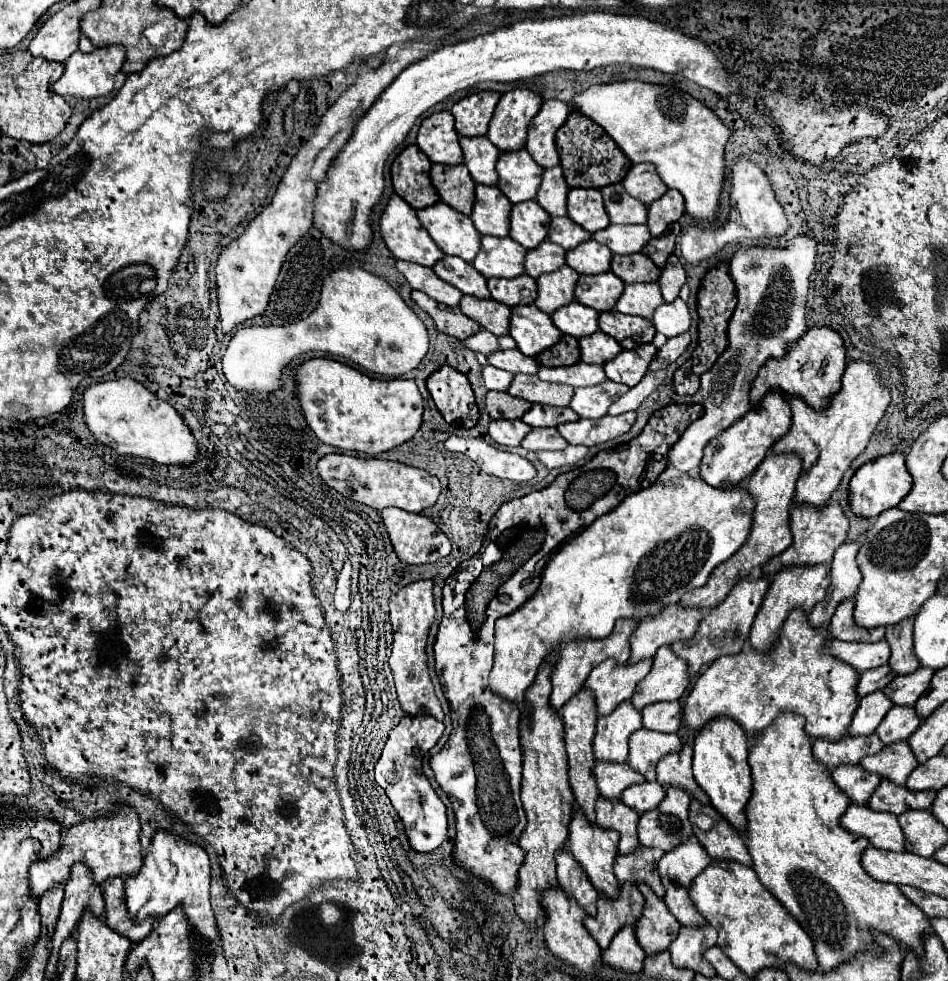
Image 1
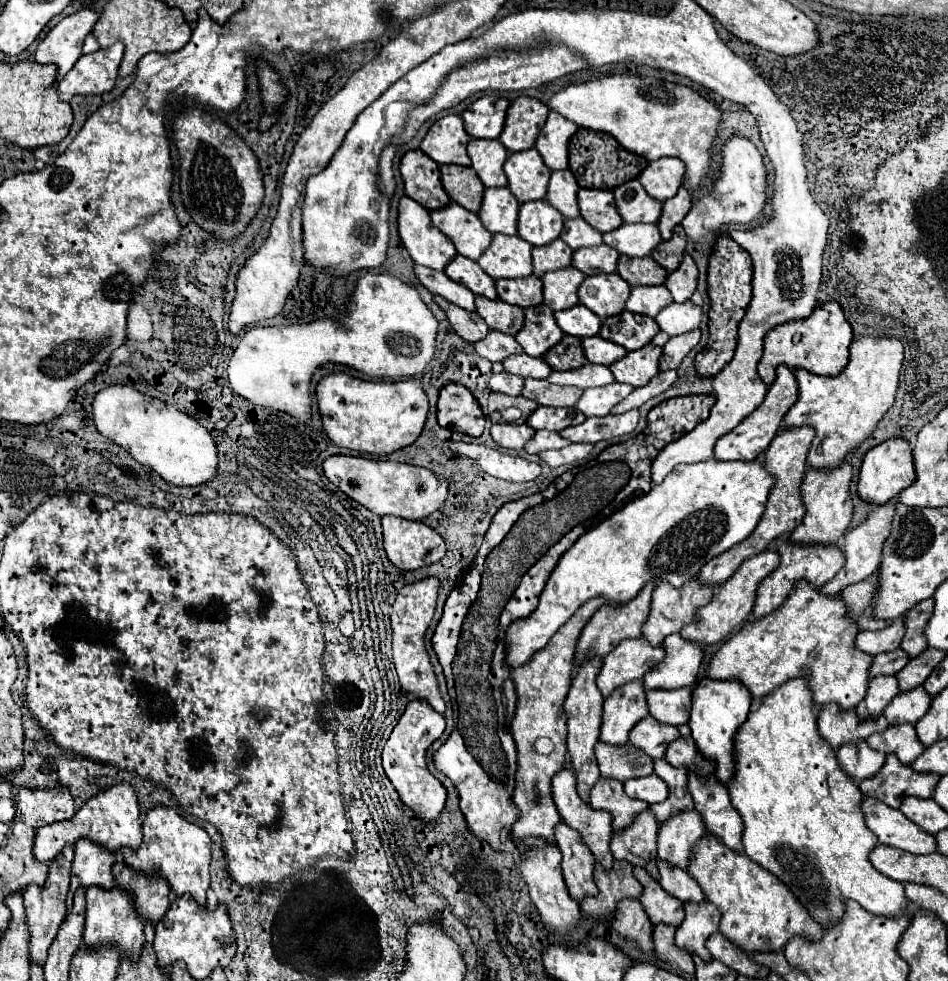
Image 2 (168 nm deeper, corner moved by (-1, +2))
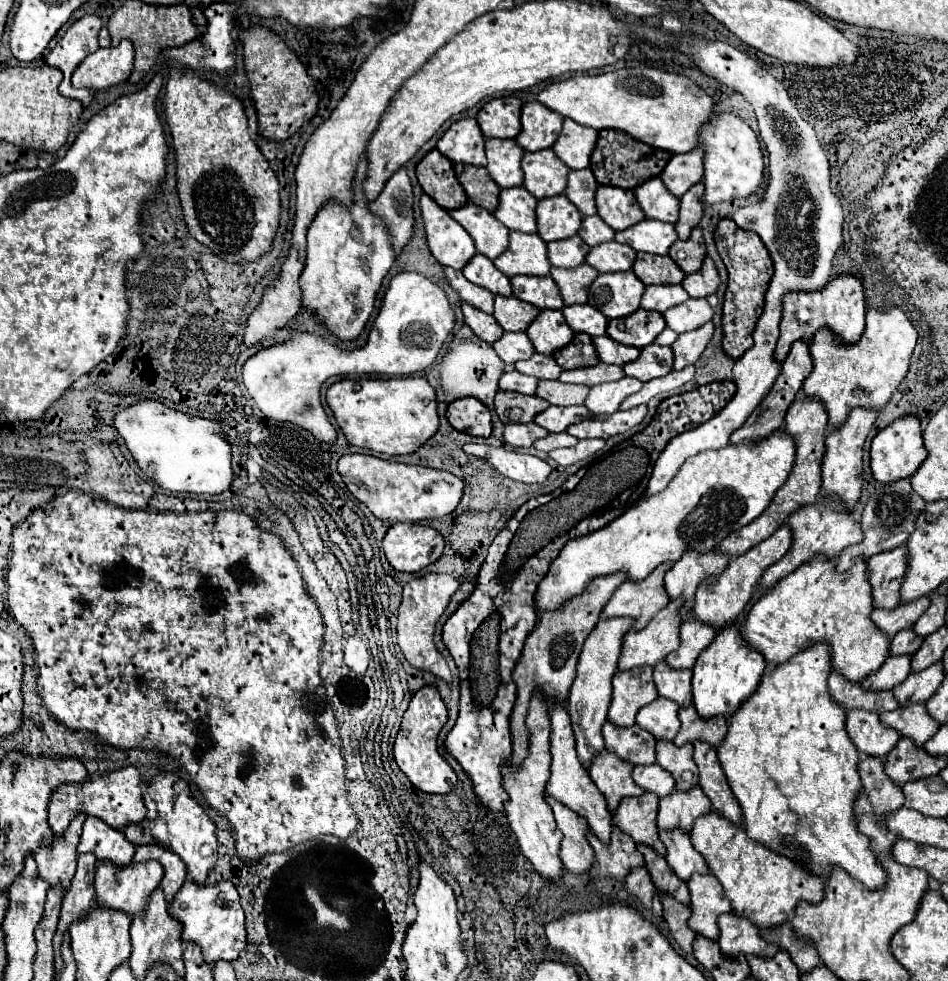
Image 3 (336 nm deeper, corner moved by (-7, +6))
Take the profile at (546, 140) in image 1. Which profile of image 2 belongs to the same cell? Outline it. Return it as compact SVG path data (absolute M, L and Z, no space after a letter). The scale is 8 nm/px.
M549 110L547 122L537 136L535 148L539 150L543 162L551 170L567 168L567 142L575 134L575 122L569 122L559 112Z

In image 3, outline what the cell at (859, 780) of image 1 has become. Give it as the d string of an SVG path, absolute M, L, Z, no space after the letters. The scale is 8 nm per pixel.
M861 708L847 712L847 732L859 754L865 756L887 756L899 740L893 728L881 724L879 714Z

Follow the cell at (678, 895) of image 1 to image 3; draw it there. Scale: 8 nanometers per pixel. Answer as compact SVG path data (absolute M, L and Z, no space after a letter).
M663 830L659 832L659 838L665 842L667 848L667 864L681 880L689 880L693 872L709 872L705 858L693 848L691 838L685 830Z

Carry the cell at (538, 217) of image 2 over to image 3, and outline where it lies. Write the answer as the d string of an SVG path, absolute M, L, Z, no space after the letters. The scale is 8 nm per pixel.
M565 194L543 198L537 206L537 234L545 242L565 240L575 236L581 228L581 212L569 202Z

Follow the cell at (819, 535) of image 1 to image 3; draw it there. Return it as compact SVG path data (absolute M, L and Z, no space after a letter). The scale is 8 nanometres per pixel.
M857 408L851 410L851 414L847 416L847 422L839 428L835 428L833 432L829 432L825 444L827 444L827 452L823 458L823 466L821 466L821 476L823 476L823 494L837 494L847 508L853 508L855 502L859 500L861 494L861 486L863 486L863 478L861 478L861 452L863 452L863 444L865 438L869 434L869 430L873 428L873 422L877 418L877 410L875 408Z

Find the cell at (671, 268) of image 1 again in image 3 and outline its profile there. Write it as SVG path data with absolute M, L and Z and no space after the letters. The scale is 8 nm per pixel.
M705 258L703 268L695 274L687 274L683 280L683 288L693 298L707 298L709 294L715 294L719 284L721 284L721 278L711 258Z

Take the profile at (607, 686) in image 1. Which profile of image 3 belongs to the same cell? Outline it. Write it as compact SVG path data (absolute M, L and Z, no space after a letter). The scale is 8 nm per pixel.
M683 598L669 602L643 630L629 630L623 638L623 650L619 658L619 670L635 666L655 666L669 652L679 646L679 610Z

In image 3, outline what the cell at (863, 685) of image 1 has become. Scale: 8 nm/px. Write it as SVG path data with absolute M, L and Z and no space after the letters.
M913 628L909 630L899 630L893 640L891 640L891 656L897 656L897 654L913 654L915 650L919 650L923 638L917 636L913 632Z

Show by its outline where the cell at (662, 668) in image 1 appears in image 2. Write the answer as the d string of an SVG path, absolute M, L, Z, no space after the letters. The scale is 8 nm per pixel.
M679 634L665 638L663 648L665 658L643 678L645 690L675 690L691 686L699 672L703 650L697 644L683 640Z

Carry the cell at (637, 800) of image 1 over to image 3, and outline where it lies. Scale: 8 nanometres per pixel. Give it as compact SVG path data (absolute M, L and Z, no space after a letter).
M647 764L647 766L635 766L633 768L633 780L639 784L643 790L655 792L659 798L667 796L669 790L675 788L675 780L671 774L661 768L659 764Z

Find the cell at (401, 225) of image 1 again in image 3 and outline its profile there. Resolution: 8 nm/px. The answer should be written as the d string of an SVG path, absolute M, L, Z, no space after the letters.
M427 194L421 196L421 212L427 232L427 242L433 256L443 264L455 270L461 270L475 254L475 242L465 232L465 228L449 216L445 208L441 208Z

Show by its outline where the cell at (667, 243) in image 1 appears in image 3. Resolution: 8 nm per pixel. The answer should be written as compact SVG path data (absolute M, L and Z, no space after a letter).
M695 228L687 242L681 242L681 240L675 242L669 250L669 256L681 266L683 272L687 272L687 274L697 272L703 266L703 260L707 256L701 228Z

